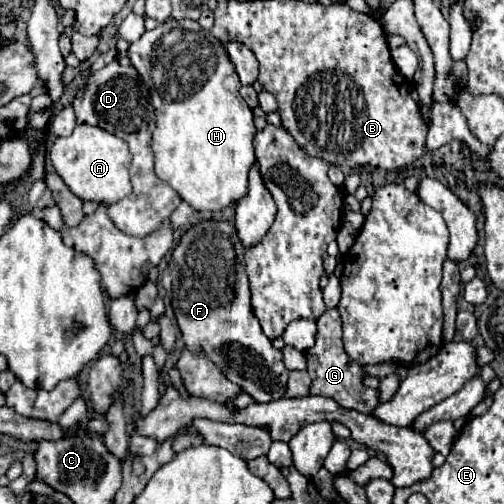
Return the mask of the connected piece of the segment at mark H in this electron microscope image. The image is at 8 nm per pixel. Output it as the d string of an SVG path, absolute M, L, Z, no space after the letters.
M163 21L127 49L151 93L157 127L153 131L155 173L197 211L221 211L247 193L247 173L255 163L253 111L241 101L241 81L221 41L195 21Z

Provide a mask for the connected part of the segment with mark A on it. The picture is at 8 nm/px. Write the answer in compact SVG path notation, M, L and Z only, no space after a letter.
M85 123L77 125L71 135L59 137L53 143L49 157L51 157L51 163L57 171L57 175L83 201L97 201L97 203L113 205L131 193L129 147L123 139L119 139L113 133L107 133L101 127L93 127L93 125L85 125Z

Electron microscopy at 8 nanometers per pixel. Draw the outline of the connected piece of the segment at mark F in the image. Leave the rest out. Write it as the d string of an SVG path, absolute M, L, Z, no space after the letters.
M215 219L201 221L189 227L179 239L167 269L161 273L161 283L171 299L171 305L175 307L175 317L185 345L191 351L201 349L215 365L223 369L229 381L241 385L257 403L269 403L285 395L289 371L283 365L283 353L271 345L265 333L261 333L261 325L253 315L243 255L245 247L241 245L235 227L229 221L215 221Z

